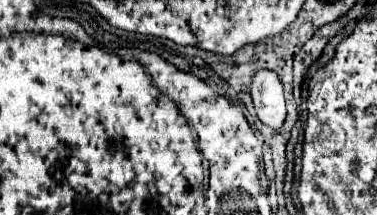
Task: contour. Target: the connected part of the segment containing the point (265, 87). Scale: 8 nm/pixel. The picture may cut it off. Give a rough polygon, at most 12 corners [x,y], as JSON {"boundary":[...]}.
{"boundary":[[259,69],[250,92],[259,121],[281,131],[287,111],[277,74]]}

